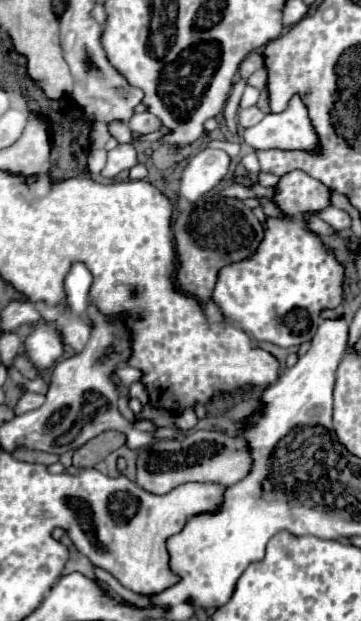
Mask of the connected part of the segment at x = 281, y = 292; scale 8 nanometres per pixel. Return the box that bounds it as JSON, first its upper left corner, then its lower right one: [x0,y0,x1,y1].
[214,171,344,347]

